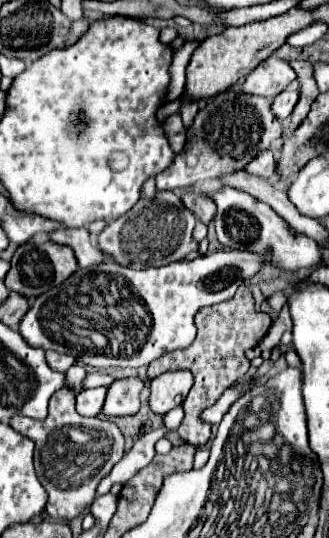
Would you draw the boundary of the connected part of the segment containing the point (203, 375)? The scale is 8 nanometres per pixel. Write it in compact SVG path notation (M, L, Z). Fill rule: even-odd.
M242 284L238 292L234 294L234 298L224 300L214 306L206 306L196 314L198 336L188 348L166 352L164 356L160 356L148 366L148 378L154 378L168 370L190 370L194 376L194 386L186 398L186 404L182 404L186 416L178 428L178 434L184 442L190 442L194 446L204 446L208 442L210 424L202 420L202 412L216 402L218 394L222 394L228 386L236 384L238 378L242 378L248 372L250 360L246 358L244 352L248 348L258 346L268 334L270 326L272 326L270 314L256 312L254 296L250 288Z

